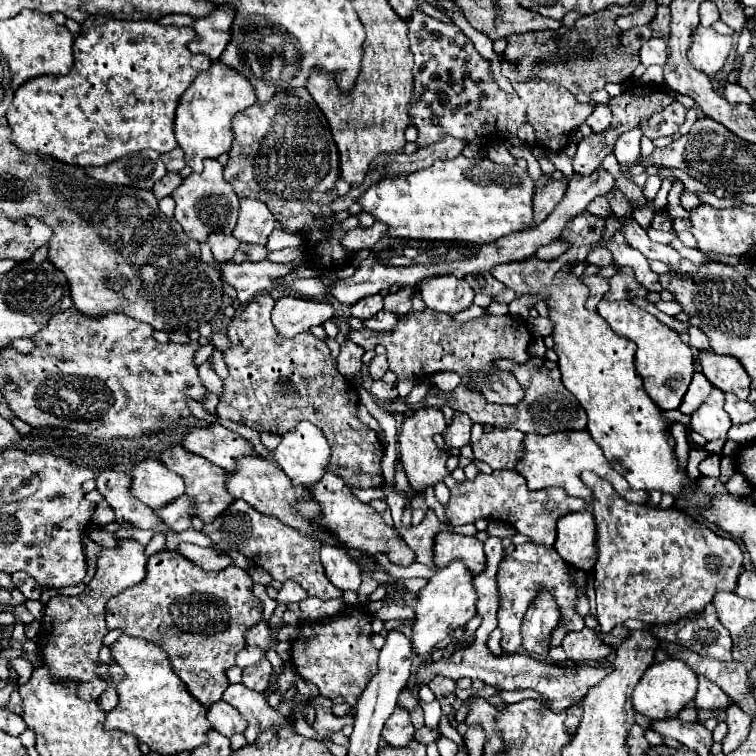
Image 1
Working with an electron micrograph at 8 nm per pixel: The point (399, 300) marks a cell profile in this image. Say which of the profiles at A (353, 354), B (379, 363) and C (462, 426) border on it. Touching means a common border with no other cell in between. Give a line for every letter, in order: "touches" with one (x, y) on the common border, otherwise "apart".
A: apart
B: apart
C: apart

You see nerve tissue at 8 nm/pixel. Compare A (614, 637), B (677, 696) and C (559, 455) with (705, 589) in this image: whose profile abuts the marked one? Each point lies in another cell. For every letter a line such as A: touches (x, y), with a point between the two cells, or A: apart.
A: touches (612, 629)
B: apart
C: touches (609, 484)

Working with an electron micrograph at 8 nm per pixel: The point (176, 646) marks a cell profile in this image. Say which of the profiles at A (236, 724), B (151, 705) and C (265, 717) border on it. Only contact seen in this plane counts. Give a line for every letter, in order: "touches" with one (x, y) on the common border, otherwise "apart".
A: touches (213, 703)
B: touches (171, 666)
C: touches (224, 690)

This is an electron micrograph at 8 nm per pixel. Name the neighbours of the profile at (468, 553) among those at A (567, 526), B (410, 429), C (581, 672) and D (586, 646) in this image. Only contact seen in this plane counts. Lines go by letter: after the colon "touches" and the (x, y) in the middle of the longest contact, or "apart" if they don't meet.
A: apart
B: apart
C: touches (485, 559)
D: apart

